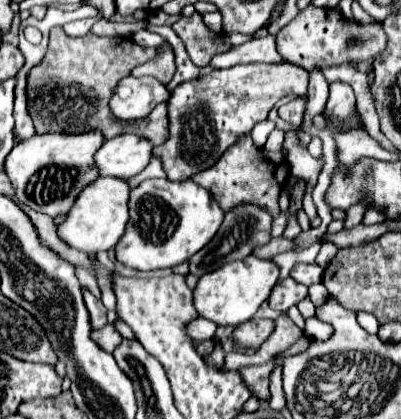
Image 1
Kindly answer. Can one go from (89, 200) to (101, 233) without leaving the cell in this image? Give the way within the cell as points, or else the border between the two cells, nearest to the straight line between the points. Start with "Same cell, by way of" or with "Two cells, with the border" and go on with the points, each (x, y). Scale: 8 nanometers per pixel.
Same cell, by way of (95, 217)

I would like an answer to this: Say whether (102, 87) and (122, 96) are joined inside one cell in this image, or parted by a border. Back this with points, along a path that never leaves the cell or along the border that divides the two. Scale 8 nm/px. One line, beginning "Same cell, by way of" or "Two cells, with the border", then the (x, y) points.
Two cells, with the border (131, 75), (123, 77), (116, 84), (112, 97), (109, 99), (109, 107), (114, 116), (120, 120), (132, 121), (142, 119)

